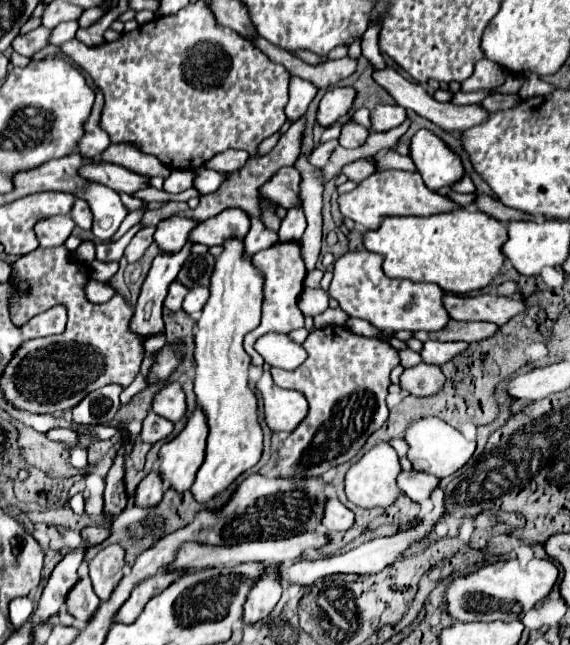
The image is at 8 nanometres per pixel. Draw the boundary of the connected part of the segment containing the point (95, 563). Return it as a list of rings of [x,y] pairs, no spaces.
[[[111,544],[103,548],[91,562],[89,562],[89,576],[93,582],[93,590],[101,600],[109,600],[115,584],[123,578],[123,548],[119,544]]]

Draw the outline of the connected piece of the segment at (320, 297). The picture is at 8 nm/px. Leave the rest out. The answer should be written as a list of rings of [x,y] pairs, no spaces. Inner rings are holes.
[[[305,288],[299,296],[299,308],[305,316],[319,316],[323,314],[327,308],[329,308],[329,294],[323,292],[321,288],[319,290],[313,290],[313,288]]]

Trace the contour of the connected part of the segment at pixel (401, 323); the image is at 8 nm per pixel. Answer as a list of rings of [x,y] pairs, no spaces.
[[[365,250],[345,252],[333,264],[333,280],[329,294],[339,302],[339,306],[351,316],[371,322],[383,332],[399,330],[439,330],[451,320],[447,308],[443,308],[443,288],[437,284],[415,284],[409,280],[393,280],[383,272],[383,256]]]

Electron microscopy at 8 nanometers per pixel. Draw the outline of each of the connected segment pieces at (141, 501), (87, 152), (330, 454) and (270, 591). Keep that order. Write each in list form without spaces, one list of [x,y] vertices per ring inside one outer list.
[[[153,470],[147,478],[141,480],[141,484],[135,490],[135,506],[137,508],[153,508],[159,504],[163,498],[163,488],[161,488],[161,478],[157,470]]]
[[[97,92],[95,98],[95,106],[91,110],[89,120],[85,122],[85,136],[79,142],[79,152],[83,156],[91,156],[97,158],[103,154],[103,150],[111,144],[111,138],[107,136],[107,132],[103,132],[103,128],[99,128],[99,116],[103,110],[103,94]]]
[[[343,326],[313,330],[303,342],[303,348],[307,360],[299,368],[271,368],[277,386],[299,390],[309,402],[307,418],[279,448],[279,474],[299,478],[319,476],[351,460],[367,438],[387,422],[389,408],[385,396],[391,384],[389,374],[399,364],[399,350],[395,350],[387,338],[367,338]]]
[[[267,572],[255,582],[255,586],[249,592],[249,598],[245,602],[243,624],[251,626],[257,622],[263,622],[273,612],[279,598],[281,598],[279,576],[275,572]]]

